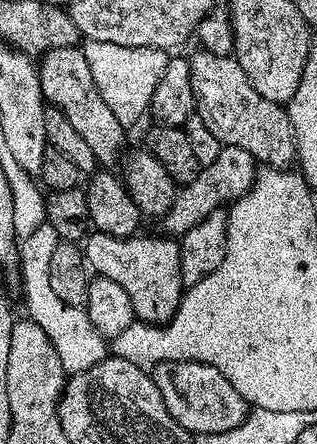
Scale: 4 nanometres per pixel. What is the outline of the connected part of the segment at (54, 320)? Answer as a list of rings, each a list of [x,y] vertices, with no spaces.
[[[45,222],[39,229],[33,230],[19,243],[19,272],[25,277],[25,307],[28,318],[37,323],[47,333],[55,353],[59,353],[62,363],[70,372],[86,371],[99,361],[107,358],[107,339],[91,325],[91,317],[84,307],[72,307],[63,301],[51,289],[51,257],[55,254],[55,245],[59,242],[55,225]]]

